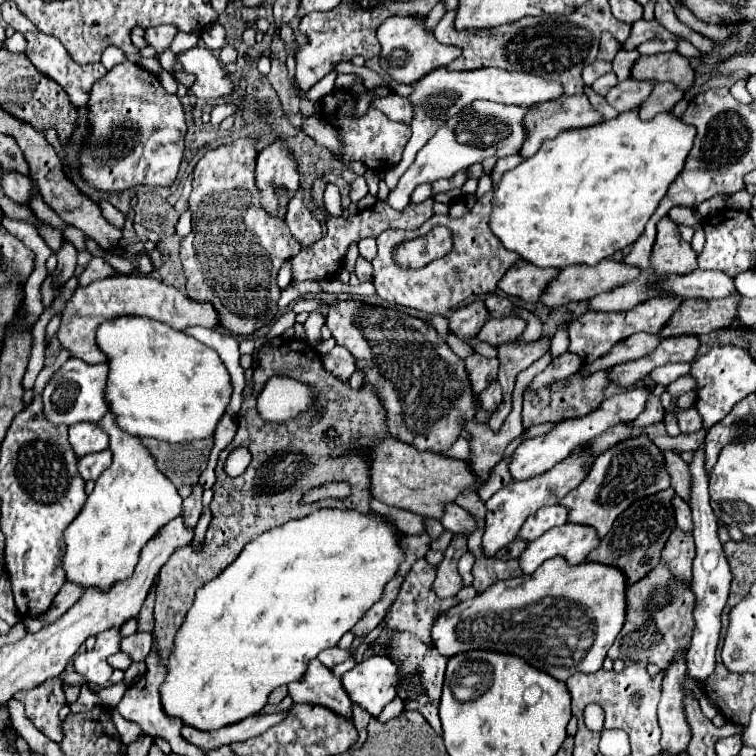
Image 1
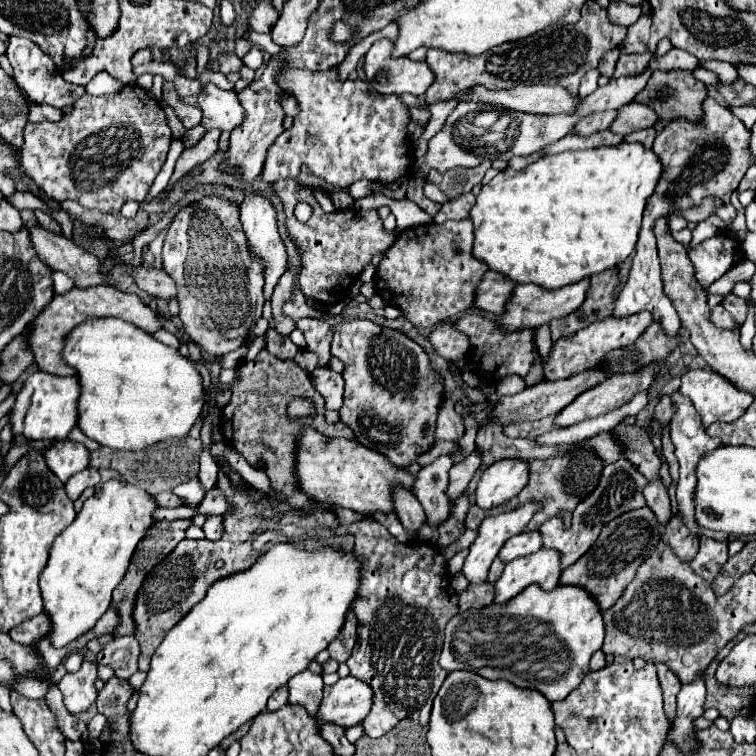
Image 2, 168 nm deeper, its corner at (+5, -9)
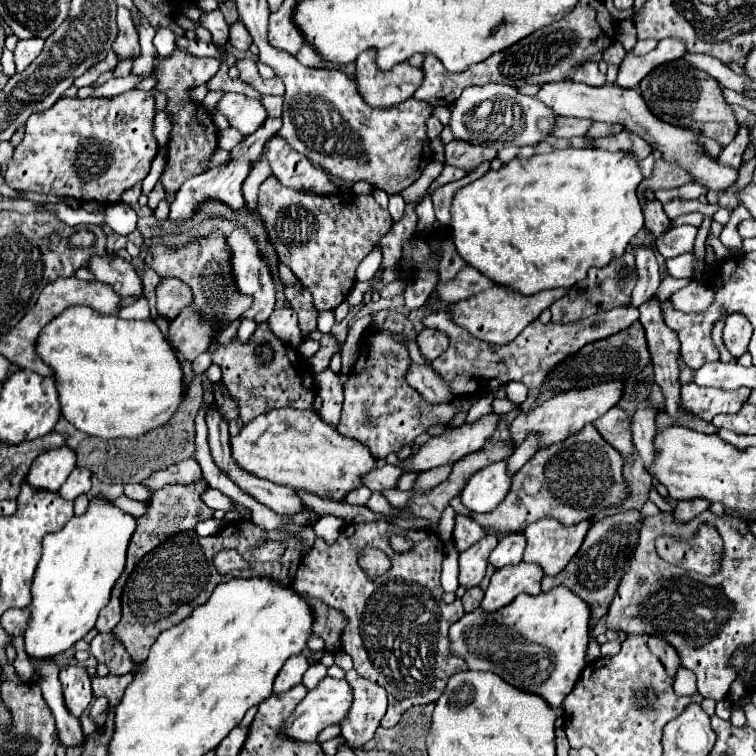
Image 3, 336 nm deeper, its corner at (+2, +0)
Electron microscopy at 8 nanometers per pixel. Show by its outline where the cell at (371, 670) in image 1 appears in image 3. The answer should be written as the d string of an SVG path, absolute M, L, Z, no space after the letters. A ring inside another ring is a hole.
M325 677L313 691L307 693L307 697L295 707L295 711L291 713L291 717L287 719L283 733L291 739L299 739L299 741L315 741L317 735L329 727L339 723L339 719L343 719L343 715L347 715L347 711L351 709L351 685L345 679L333 679L333 677Z

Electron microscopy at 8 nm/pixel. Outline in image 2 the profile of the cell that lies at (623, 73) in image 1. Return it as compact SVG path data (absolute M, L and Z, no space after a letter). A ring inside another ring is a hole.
M644 52L644 54L622 54L620 60L618 60L618 64L616 64L614 78L620 78L620 76L636 76L636 74L644 72L648 68L650 58L652 58L650 52Z

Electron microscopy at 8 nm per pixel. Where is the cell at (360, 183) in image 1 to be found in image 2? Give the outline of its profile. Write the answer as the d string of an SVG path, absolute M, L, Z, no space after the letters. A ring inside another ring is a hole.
M336 190L336 192L330 194L330 198L332 198L332 204L334 204L336 210L352 208L352 204L354 204L354 198L346 190Z

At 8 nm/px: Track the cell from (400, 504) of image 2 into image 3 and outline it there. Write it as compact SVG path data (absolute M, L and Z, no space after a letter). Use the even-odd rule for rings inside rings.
M385 465L381 469L375 469L375 473L369 473L369 477L365 477L365 485L371 491L387 491L387 489L395 489L399 477L405 471L399 471L399 465Z

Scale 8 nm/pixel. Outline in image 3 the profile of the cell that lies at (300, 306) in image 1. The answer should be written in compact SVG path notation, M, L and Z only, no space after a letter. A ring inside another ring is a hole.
M244 319L238 329L238 338L243 343L249 343L250 338L254 334L257 327L257 323L253 320Z

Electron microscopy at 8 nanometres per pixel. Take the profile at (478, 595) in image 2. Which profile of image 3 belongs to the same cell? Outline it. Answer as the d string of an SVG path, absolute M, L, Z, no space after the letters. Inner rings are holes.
M471 587L471 589L467 589L467 591L465 591L465 595L461 597L465 611L473 611L475 607L479 607L479 603L481 603L483 595L485 595L485 591L483 591L481 587Z

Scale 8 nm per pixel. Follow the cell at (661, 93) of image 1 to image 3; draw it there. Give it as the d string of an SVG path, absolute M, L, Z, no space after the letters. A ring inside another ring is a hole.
M593 123L591 125L591 129L587 131L587 135L589 137L607 137L607 135L613 135L613 133L617 133L617 131L621 131L621 127L619 125L611 125L611 123Z

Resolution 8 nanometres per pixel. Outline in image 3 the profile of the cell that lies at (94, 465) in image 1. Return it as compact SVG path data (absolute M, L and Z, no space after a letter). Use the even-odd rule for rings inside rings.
M75 467L71 471L71 475L67 477L67 481L63 483L63 487L59 489L59 495L73 501L77 495L89 493L89 489L91 489L91 471L83 469L83 467Z

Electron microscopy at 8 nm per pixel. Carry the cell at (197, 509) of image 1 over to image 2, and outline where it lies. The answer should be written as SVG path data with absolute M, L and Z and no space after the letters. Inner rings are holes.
M194 478L194 480L186 482L186 484L176 486L174 492L176 492L176 496L180 496L182 500L186 500L190 508L196 508L196 506L202 502L202 498L204 498L204 490L202 490L202 484L200 484L198 478Z

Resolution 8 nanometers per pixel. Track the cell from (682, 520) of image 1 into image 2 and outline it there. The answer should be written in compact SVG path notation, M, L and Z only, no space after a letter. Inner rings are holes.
M650 480L644 486L644 498L646 498L646 506L656 512L656 518L660 522L668 522L672 516L672 506L670 506L670 498L666 488L662 486L660 480Z

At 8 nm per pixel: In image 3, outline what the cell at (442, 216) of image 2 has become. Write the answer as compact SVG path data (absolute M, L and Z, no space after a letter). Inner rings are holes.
M483 163L483 165L479 165L473 173L465 175L463 179L455 181L455 183L449 183L449 185L445 185L445 187L439 187L439 189L431 195L433 205L435 205L435 215L437 215L437 221L439 221L441 225L449 225L449 221L451 221L451 203L453 203L455 191L457 191L457 189L463 189L463 187L469 185L469 183L473 183L475 179L479 179L479 177L485 175L487 171L489 171L489 163Z

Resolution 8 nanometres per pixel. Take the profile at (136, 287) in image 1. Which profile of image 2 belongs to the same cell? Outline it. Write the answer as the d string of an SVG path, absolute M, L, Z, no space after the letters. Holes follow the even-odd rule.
M104 286L74 288L66 294L56 294L52 302L46 304L44 310L32 320L30 332L28 332L28 348L34 354L34 366L54 376L74 376L72 368L68 368L64 360L60 360L60 348L64 346L64 336L80 322L92 320L92 318L104 318L104 316L122 318L150 334L162 328L162 320L158 318L158 314L152 308L148 308L136 294L126 294L116 288L104 288Z

